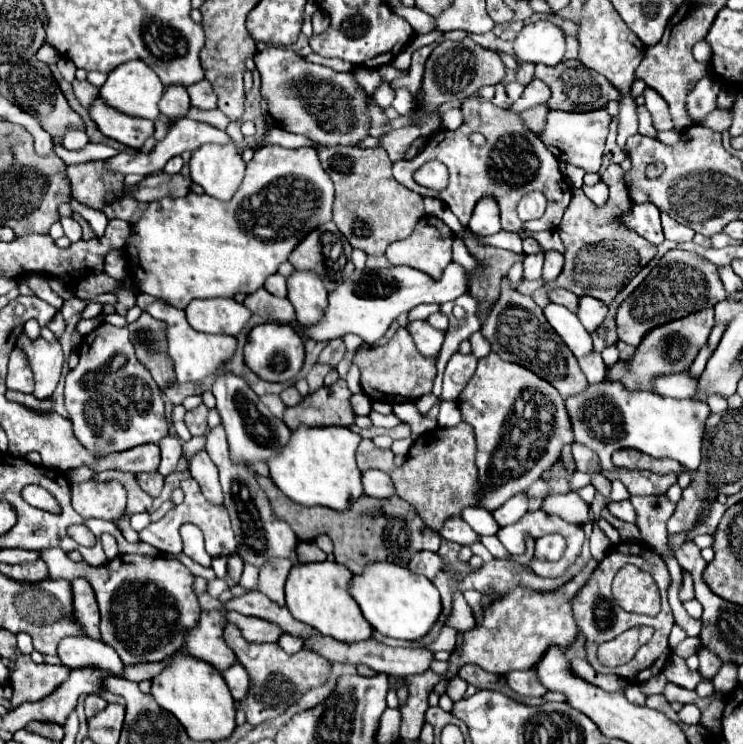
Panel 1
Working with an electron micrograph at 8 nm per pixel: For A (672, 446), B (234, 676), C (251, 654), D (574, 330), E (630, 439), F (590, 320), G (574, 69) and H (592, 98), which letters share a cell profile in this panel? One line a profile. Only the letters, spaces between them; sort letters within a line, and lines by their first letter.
A E
B
C
D
F
G H

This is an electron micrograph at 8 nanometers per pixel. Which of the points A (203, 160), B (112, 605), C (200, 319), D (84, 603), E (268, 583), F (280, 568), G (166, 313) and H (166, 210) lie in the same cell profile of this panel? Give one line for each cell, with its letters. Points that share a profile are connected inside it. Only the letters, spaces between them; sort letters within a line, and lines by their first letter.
A
B
C
D
E F
G
H

